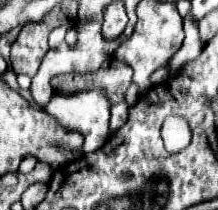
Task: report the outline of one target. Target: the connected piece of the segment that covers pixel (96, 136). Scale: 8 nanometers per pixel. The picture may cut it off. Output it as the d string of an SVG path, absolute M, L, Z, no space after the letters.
M93 87L73 95L53 95L53 99L43 109L53 115L65 129L77 129L83 133L83 137L87 139L83 153L101 149L111 133L111 101L107 99L107 91L103 87Z

